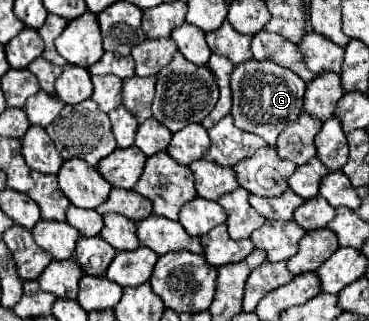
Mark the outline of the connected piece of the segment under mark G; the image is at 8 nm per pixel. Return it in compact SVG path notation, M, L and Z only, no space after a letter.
M248 60L234 66L230 88L232 88L230 114L234 118L234 124L240 130L262 136L268 142L268 146L276 146L276 138L280 136L284 126L296 120L302 112L306 82L298 74L292 74L292 70L282 68L270 60L264 60L264 62Z

